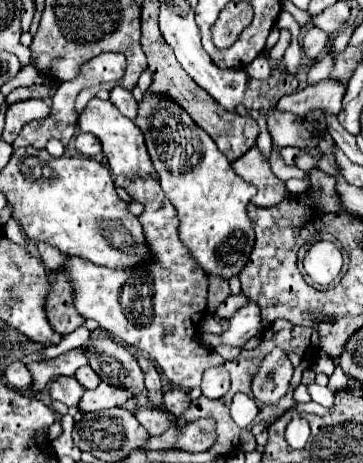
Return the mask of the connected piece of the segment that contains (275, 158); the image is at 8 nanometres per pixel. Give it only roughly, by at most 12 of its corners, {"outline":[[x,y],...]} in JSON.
{"outline":[[276,149],[269,160],[272,172],[282,181],[308,179],[301,169],[287,166]]}

